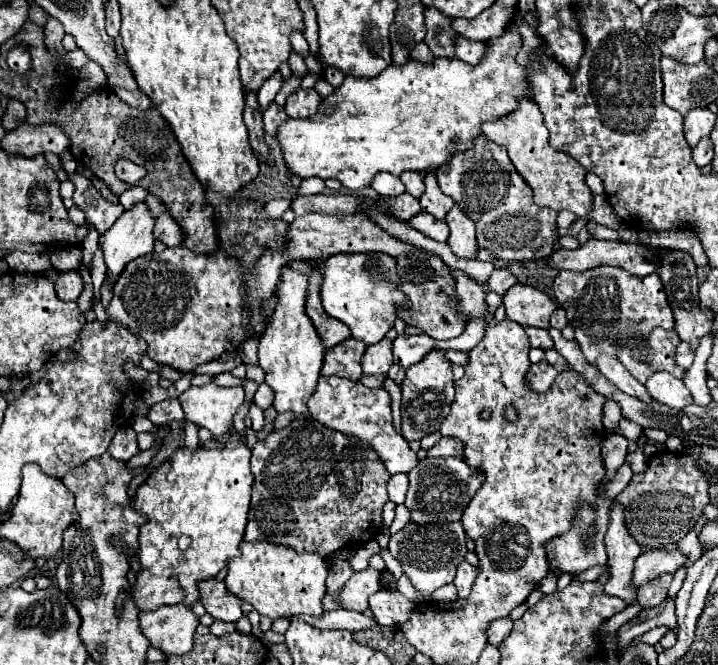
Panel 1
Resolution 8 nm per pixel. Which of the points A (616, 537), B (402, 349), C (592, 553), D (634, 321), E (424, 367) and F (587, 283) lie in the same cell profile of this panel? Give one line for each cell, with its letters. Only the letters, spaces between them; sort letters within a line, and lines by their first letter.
A
B
C
D F
E

